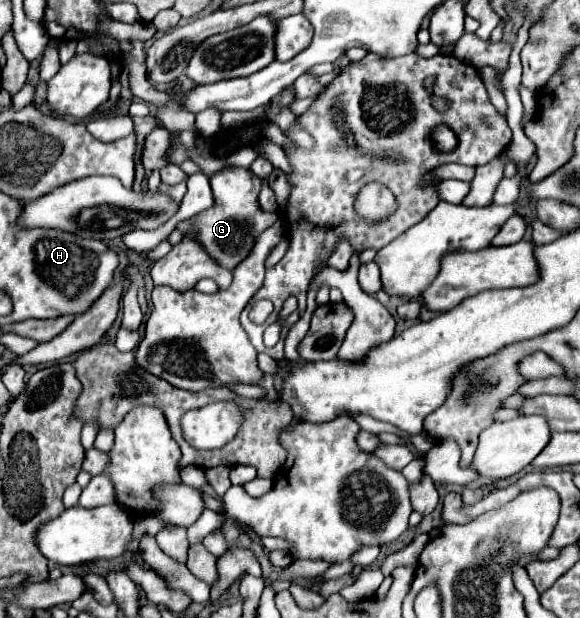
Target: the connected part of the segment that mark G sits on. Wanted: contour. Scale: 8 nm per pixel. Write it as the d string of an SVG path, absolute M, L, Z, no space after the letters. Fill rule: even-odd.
M245 168L221 170L217 176L211 178L211 188L213 188L213 206L199 212L197 216L179 222L177 228L181 230L183 236L193 234L195 240L199 240L199 244L207 250L207 254L211 254L211 258L219 262L219 266L235 270L235 266L243 262L243 258L247 258L247 254L255 246L257 236L277 220L277 214L265 212L259 206L257 196L261 190L261 180L251 170Z

